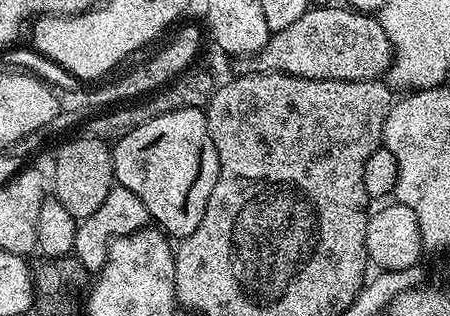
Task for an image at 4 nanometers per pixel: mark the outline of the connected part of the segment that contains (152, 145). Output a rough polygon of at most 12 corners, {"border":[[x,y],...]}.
{"border":[[204,109],[134,127],[115,184],[169,238],[198,228],[220,170]]}

